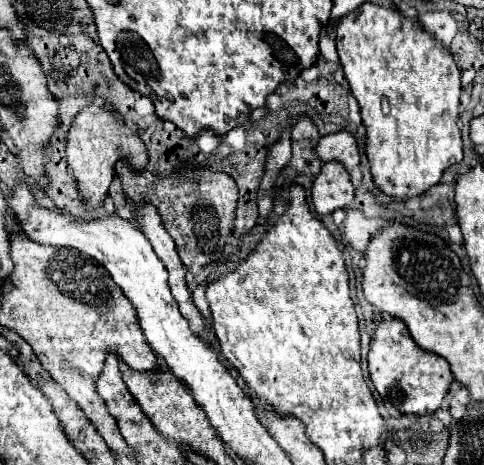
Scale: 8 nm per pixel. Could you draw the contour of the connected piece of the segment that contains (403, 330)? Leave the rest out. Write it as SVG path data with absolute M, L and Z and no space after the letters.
M398 318L380 320L376 334L370 342L368 370L372 384L378 390L380 398L386 402L386 406L402 414L414 414L414 416L432 414L434 410L438 410L452 382L448 362L442 356L436 356L434 352L424 352L412 340L406 324L400 322Z

